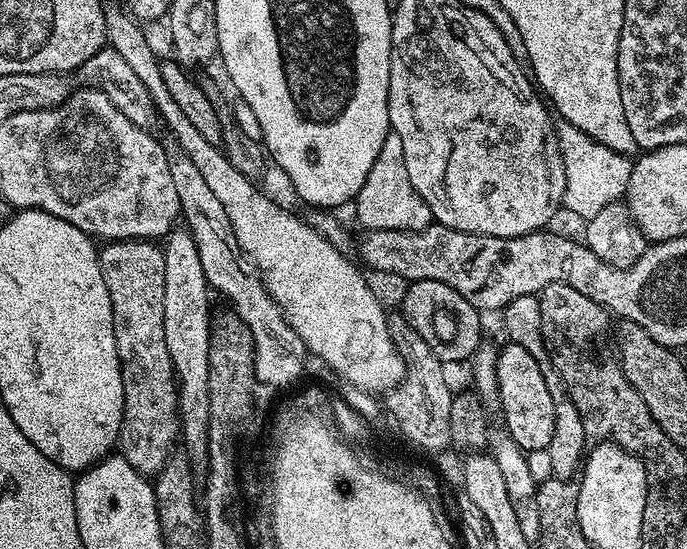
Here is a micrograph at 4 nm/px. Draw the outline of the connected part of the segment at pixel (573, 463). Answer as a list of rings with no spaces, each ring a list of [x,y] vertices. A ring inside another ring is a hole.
[[[539,295],[514,298],[514,302],[507,304],[502,310],[504,316],[504,332],[511,343],[522,346],[522,350],[530,350],[534,362],[538,362],[538,370],[546,378],[546,387],[554,398],[554,435],[550,437],[550,446],[547,448],[550,454],[552,475],[558,479],[571,481],[581,471],[586,457],[586,437],[583,432],[582,419],[578,415],[577,407],[567,395],[566,386],[562,378],[556,373],[556,367],[548,353],[548,347],[544,345],[542,334],[542,310],[540,309]]]

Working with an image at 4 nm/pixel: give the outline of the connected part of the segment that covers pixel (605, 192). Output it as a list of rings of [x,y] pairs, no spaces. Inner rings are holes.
[[[555,115],[552,125],[559,140],[559,150],[566,170],[567,189],[564,191],[563,207],[566,212],[568,210],[580,217],[581,221],[587,222],[627,193],[633,159],[625,153],[602,146],[564,116]]]

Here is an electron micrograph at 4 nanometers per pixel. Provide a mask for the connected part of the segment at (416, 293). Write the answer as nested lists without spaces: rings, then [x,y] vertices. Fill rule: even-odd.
[[[414,280],[404,292],[402,315],[415,332],[430,346],[430,350],[442,362],[448,360],[467,361],[482,343],[480,337],[481,313],[458,290],[446,286],[446,282]]]

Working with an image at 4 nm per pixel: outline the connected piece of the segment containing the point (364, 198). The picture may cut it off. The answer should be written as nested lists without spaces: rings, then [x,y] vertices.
[[[389,131],[386,142],[382,142],[382,150],[378,150],[378,158],[374,158],[374,166],[370,166],[370,174],[366,174],[362,190],[358,190],[354,207],[364,230],[417,232],[433,223],[430,206],[426,206],[422,194],[418,194],[410,182],[406,158],[402,158],[402,138],[398,138],[396,132]]]

